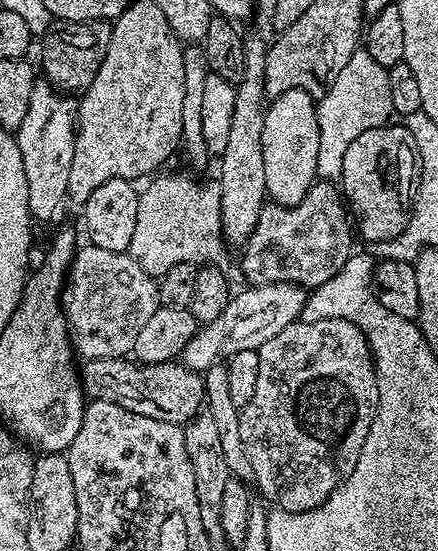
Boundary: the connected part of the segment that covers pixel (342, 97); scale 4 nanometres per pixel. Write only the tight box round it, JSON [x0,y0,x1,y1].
[317,48,396,182]

